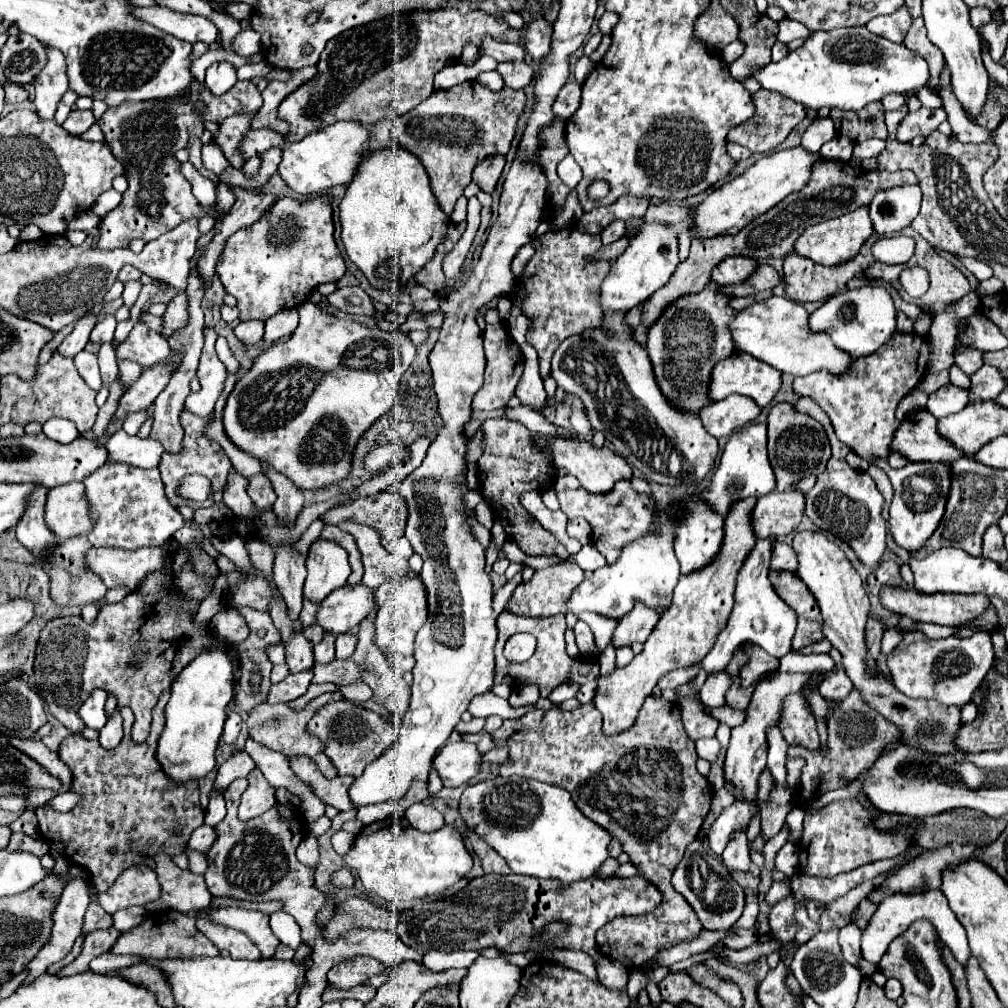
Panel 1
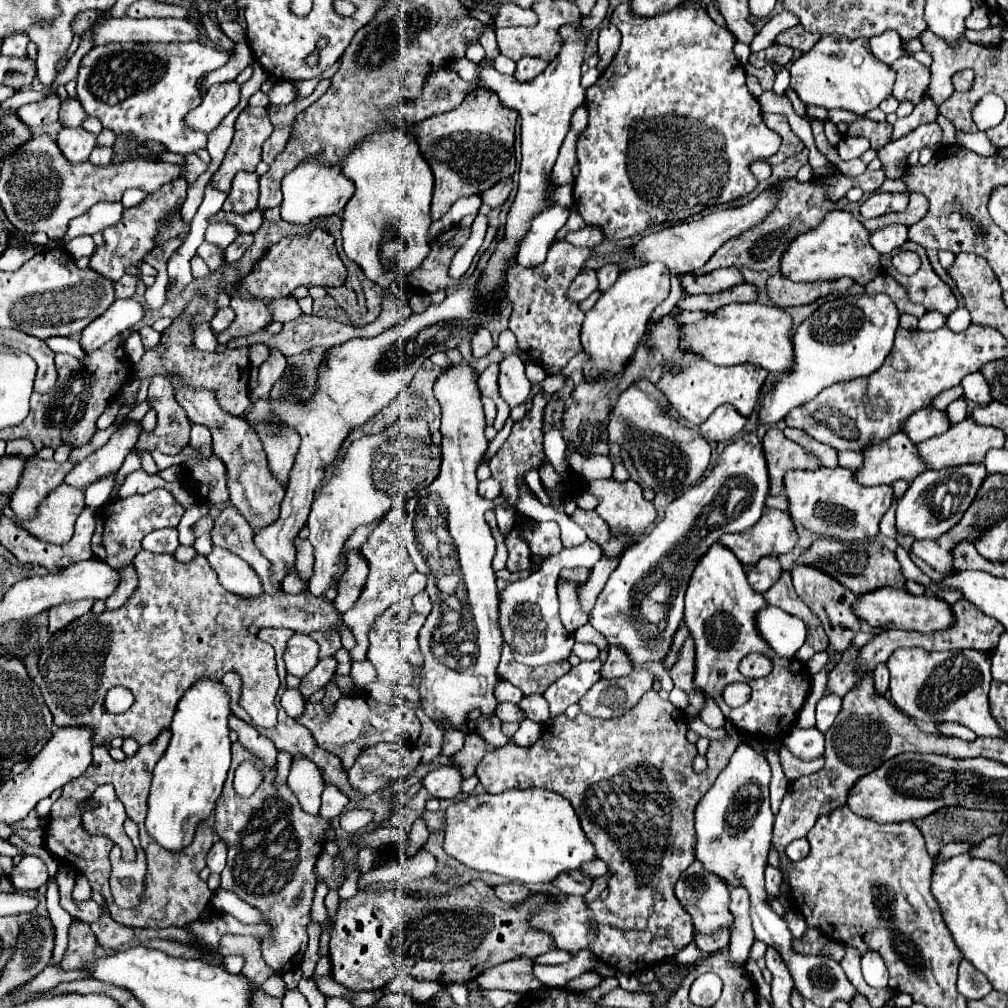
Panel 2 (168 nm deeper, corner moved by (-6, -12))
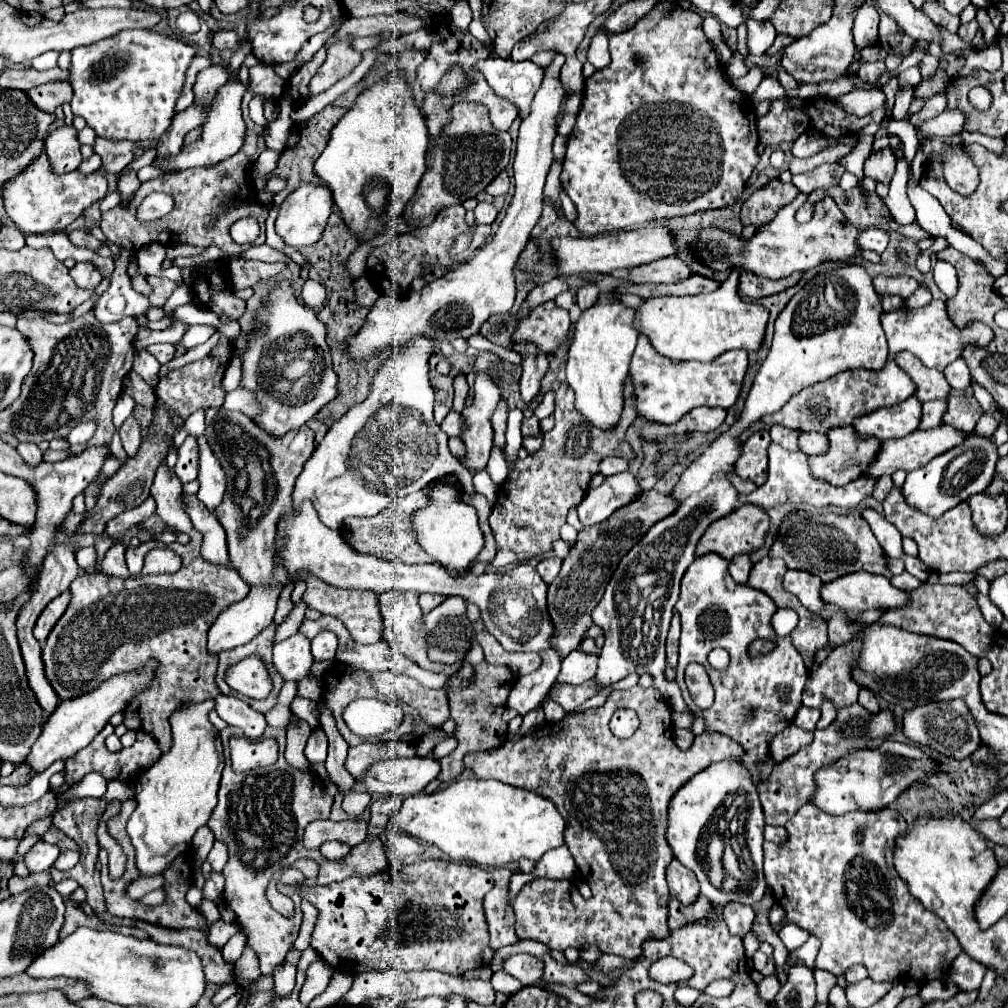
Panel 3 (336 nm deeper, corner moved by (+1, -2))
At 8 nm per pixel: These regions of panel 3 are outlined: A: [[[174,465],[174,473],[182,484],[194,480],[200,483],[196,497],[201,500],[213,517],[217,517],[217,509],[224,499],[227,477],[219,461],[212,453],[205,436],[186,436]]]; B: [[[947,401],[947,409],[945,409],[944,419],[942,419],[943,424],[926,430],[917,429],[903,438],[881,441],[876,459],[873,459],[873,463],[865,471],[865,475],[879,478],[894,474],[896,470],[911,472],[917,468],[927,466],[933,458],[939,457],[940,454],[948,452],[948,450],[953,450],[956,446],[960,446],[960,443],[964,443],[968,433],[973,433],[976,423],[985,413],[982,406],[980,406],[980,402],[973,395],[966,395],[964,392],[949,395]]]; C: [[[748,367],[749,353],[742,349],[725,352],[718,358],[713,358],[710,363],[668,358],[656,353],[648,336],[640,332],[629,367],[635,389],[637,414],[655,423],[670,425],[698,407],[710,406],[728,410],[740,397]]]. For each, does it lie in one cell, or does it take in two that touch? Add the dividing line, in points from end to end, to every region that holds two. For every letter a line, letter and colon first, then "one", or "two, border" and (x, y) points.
A: two, border (197, 437), (196, 441), (199, 450), (197, 479)
B: two, border (942, 424), (953, 425), (967, 433)
C: one

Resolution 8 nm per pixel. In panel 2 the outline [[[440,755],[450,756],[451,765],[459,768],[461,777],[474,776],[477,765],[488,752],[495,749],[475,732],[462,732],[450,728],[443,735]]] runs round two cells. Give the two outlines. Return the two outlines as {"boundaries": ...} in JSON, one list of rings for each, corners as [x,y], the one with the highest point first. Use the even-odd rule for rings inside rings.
{"boundaries":[[[[450,728],[443,735],[443,742],[440,749],[440,755],[451,756],[463,748],[465,744],[466,732],[456,730],[456,728]]],[[[467,732],[466,734],[463,748],[450,756],[450,764],[459,768],[461,777],[465,779],[474,776],[475,769],[482,758],[495,749],[495,746],[485,742],[479,734],[475,734],[475,732]]]]}

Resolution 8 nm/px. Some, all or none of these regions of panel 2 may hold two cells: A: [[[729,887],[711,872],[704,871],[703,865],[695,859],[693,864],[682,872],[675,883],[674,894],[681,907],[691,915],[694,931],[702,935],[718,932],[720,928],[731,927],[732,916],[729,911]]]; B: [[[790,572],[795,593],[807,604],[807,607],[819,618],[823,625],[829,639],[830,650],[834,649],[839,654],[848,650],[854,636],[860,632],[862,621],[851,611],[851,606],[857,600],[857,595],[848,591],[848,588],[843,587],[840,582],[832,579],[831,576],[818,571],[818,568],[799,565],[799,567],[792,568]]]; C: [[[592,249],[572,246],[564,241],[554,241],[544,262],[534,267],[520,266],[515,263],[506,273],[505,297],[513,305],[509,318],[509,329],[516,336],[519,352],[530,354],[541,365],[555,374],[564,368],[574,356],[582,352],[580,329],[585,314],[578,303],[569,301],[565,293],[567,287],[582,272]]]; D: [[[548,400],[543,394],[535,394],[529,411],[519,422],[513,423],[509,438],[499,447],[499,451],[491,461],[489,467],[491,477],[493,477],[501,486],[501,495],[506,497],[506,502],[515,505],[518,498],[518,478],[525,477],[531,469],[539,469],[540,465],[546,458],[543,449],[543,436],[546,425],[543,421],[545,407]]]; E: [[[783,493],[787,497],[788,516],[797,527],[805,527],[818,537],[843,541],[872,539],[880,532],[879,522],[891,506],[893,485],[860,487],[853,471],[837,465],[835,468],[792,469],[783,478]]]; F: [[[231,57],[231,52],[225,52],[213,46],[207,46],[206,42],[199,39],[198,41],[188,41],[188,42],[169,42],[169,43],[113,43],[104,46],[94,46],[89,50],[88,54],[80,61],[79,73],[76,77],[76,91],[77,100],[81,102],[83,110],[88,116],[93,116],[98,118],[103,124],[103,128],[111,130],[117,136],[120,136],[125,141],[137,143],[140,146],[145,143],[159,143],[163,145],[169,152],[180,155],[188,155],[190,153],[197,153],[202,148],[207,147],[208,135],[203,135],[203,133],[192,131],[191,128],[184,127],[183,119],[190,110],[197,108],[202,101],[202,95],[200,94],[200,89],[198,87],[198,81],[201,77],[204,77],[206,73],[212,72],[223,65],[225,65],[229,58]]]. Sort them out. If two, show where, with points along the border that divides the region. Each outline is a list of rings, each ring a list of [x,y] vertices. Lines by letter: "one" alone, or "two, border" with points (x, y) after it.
A: one
B: one
C: one
D: one
E: one
F: one

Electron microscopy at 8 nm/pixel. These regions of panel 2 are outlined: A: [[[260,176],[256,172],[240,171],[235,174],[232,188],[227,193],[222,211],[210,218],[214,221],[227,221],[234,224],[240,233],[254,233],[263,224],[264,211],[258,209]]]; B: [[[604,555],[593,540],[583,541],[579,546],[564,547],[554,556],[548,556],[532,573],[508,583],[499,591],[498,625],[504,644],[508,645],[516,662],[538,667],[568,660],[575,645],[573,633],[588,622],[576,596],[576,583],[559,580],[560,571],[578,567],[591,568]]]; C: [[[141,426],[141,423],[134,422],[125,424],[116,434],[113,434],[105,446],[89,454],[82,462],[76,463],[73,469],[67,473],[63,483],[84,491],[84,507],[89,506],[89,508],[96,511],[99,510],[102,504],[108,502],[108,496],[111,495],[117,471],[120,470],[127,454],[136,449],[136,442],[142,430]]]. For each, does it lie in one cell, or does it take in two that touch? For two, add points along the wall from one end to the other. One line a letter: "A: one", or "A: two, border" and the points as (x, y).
A: two, border (257, 209), (252, 208), (244, 213), (222, 211)
B: two, border (559, 580), (557, 583), (559, 616), (561, 623), (572, 634)
C: two, border (114, 475), (110, 474), (97, 479), (89, 484), (84, 491)

